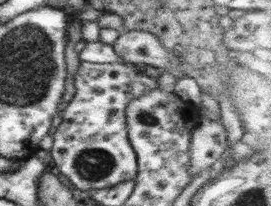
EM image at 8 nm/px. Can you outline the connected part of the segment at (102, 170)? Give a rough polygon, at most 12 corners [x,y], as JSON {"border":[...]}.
{"border":[[82,63],[50,168],[80,190],[137,177],[135,64]]}

